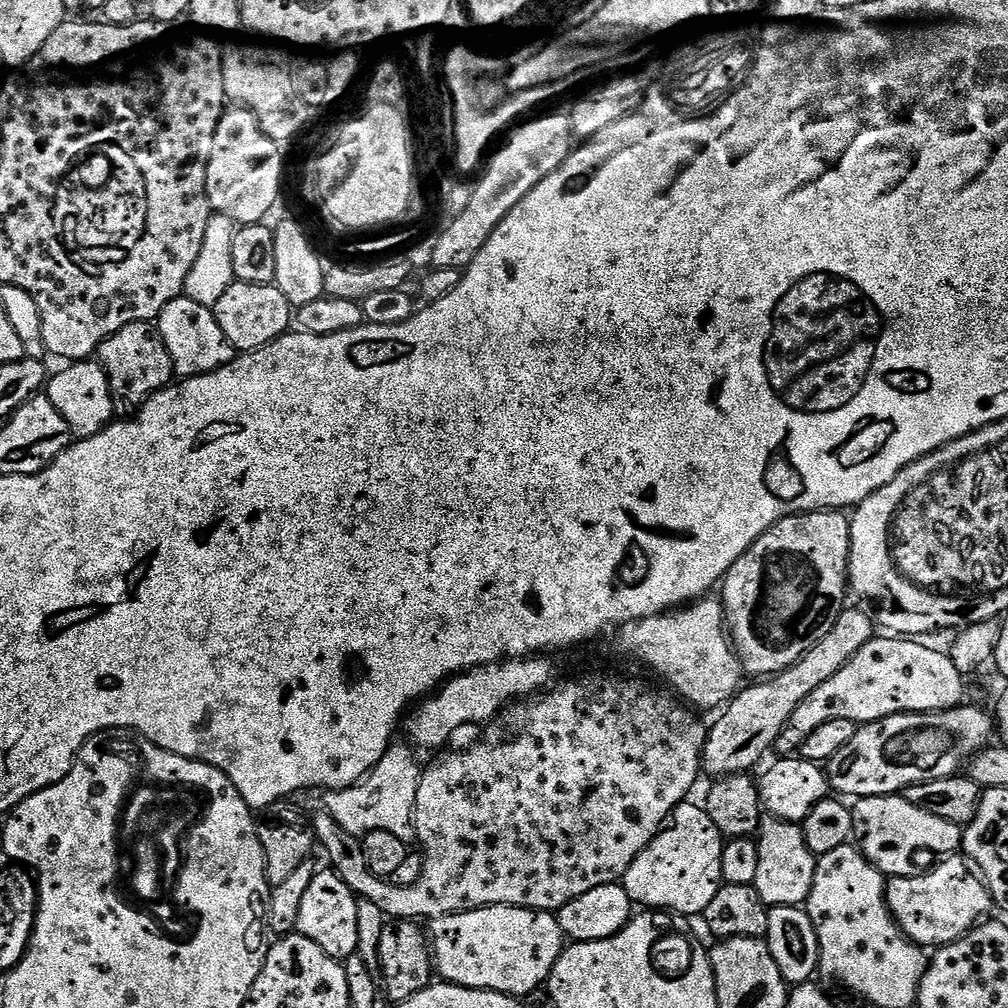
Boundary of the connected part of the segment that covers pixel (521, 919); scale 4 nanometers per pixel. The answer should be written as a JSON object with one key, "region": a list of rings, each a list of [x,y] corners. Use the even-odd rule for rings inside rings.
{"region":[[[489,904],[486,908],[439,916],[431,921],[430,947],[434,968],[441,981],[523,998],[547,981],[566,947],[566,937],[559,919],[551,912]]]}

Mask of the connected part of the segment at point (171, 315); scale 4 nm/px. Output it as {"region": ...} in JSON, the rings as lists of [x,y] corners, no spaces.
{"region":[[[182,295],[170,302],[158,317],[158,327],[162,342],[166,342],[166,350],[170,350],[172,371],[177,377],[210,374],[229,364],[238,355],[230,338],[222,334],[222,326],[218,326],[215,311],[194,302],[189,296]]]}

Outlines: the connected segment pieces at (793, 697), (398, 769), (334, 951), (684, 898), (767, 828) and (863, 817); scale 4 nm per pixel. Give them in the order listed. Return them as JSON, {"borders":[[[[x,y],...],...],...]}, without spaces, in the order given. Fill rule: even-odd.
{"borders":[[[[845,607],[838,622],[834,622],[834,630],[802,657],[797,664],[790,666],[785,672],[777,672],[775,676],[752,682],[752,685],[741,687],[740,691],[728,701],[726,707],[719,713],[716,725],[708,728],[708,741],[704,744],[702,768],[712,778],[738,776],[751,773],[752,767],[769,751],[773,751],[782,730],[790,722],[790,714],[827,682],[834,678],[866,642],[877,635],[878,628],[860,608]],[[873,624],[873,625],[872,625]],[[725,711],[725,712],[724,712]],[[724,712],[724,713],[723,713]]],[[[393,742],[384,757],[359,784],[323,793],[323,811],[334,818],[334,822],[338,822],[338,826],[346,830],[350,838],[362,838],[374,830],[387,830],[402,838],[406,845],[411,845],[416,840],[416,799],[422,764],[416,761],[417,753],[405,744]]],[[[335,870],[317,871],[314,882],[310,882],[306,894],[302,898],[302,906],[298,910],[298,926],[296,932],[301,936],[310,938],[310,942],[318,942],[330,958],[341,962],[357,955],[358,940],[358,908],[360,900],[346,886],[344,877]]],[[[685,802],[672,812],[670,823],[660,829],[660,833],[652,839],[650,846],[634,858],[630,870],[626,870],[623,878],[623,886],[628,891],[628,896],[637,905],[645,904],[645,909],[665,908],[668,912],[677,912],[680,916],[699,917],[710,906],[714,894],[718,894],[721,884],[725,883],[722,874],[722,854],[726,843],[721,836],[718,826],[710,818],[707,807],[700,808],[693,802]]],[[[761,819],[756,846],[758,874],[754,887],[758,890],[762,902],[772,908],[803,905],[814,886],[814,870],[818,859],[810,846],[806,846],[803,827],[790,820]]],[[[903,794],[894,796],[865,796],[855,801],[852,808],[852,830],[855,843],[862,855],[873,864],[885,877],[913,875],[912,859],[919,852],[929,852],[935,858],[947,858],[959,853],[962,848],[962,828],[954,822],[946,822],[946,818],[938,818],[938,814],[930,814],[930,810],[922,810],[922,806],[914,806]]]]}

